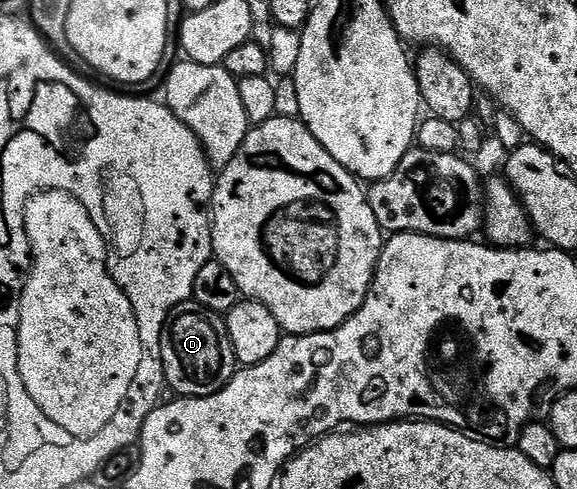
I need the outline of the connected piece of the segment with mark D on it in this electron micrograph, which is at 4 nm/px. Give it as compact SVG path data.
M193 302L181 304L170 311L166 325L162 327L160 350L162 351L162 374L165 383L168 385L169 391L171 388L174 394L182 398L216 394L230 381L236 371L234 351L232 342L228 338L225 319L219 313Z

